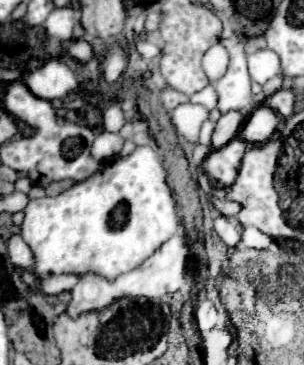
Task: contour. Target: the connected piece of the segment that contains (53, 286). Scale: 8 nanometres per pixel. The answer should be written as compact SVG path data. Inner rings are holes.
M50 275L42 281L42 291L46 295L58 295L62 291L70 291L78 283L76 275Z

